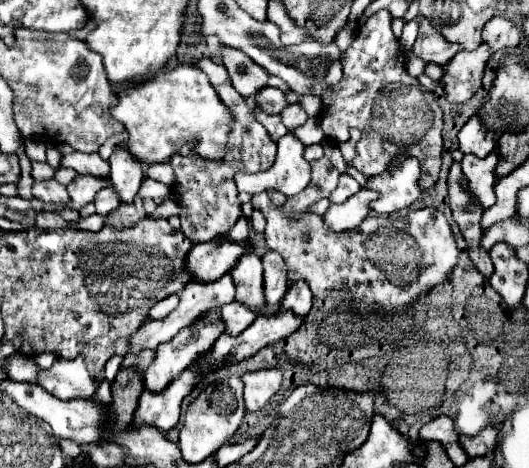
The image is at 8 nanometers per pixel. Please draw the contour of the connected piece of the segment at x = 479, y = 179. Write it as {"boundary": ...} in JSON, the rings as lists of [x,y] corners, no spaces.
{"boundary":[[[491,152],[487,158],[477,158],[473,154],[467,154],[461,160],[465,178],[469,180],[469,190],[479,200],[479,204],[483,204],[483,208],[489,208],[495,202],[493,188],[497,184],[495,176],[497,162],[499,162],[497,152]]]}

